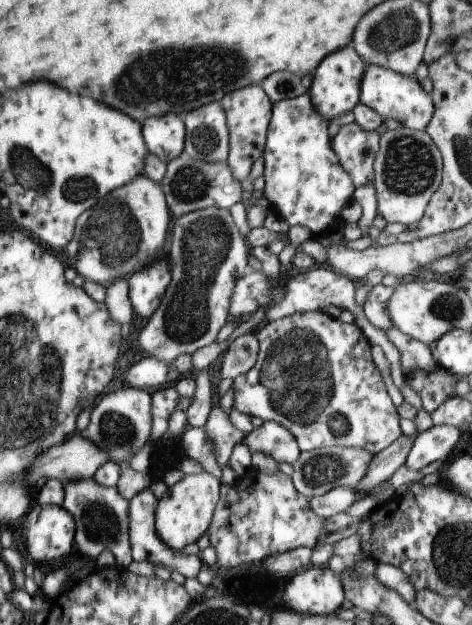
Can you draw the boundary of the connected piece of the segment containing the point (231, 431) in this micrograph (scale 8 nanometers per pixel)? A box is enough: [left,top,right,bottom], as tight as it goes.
[204,406,245,469]

